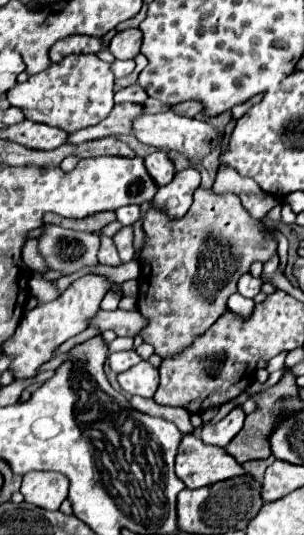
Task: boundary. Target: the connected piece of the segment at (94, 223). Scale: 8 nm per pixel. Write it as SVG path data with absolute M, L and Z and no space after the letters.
M103 211L103 213L95 213L91 217L85 217L83 221L59 217L57 213L45 213L43 221L45 223L55 223L55 225L61 225L61 227L67 227L67 229L77 229L77 231L99 231L103 225L115 221L115 213L113 211Z

